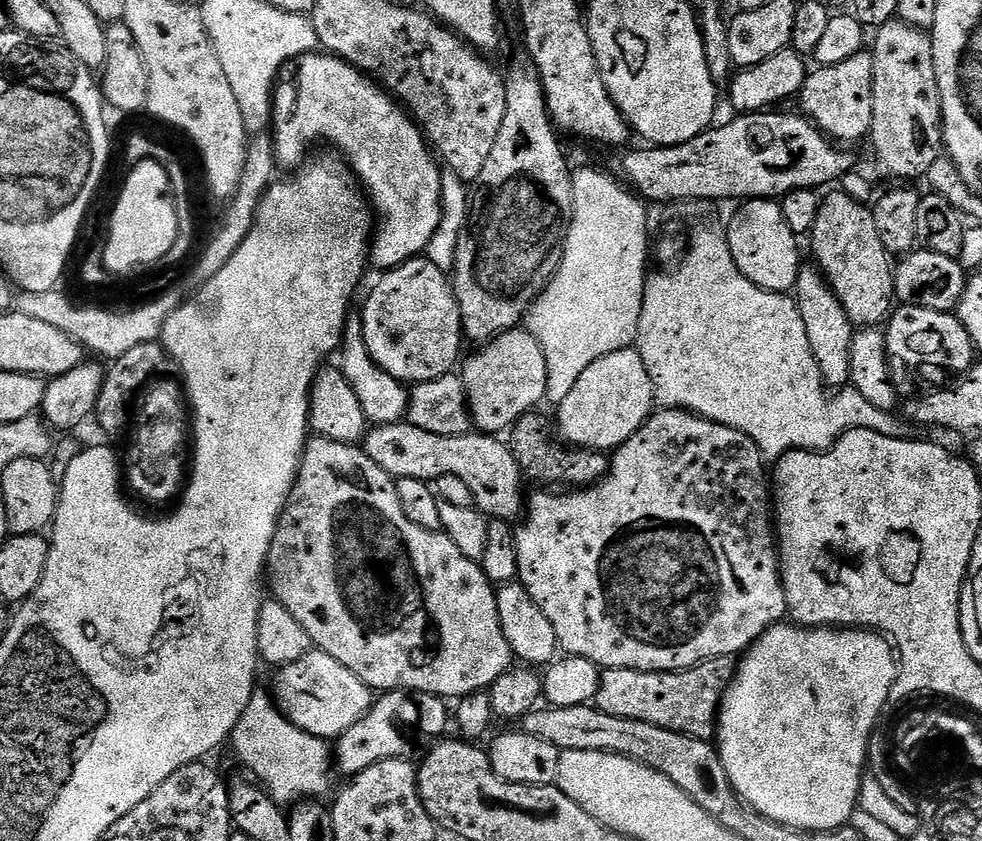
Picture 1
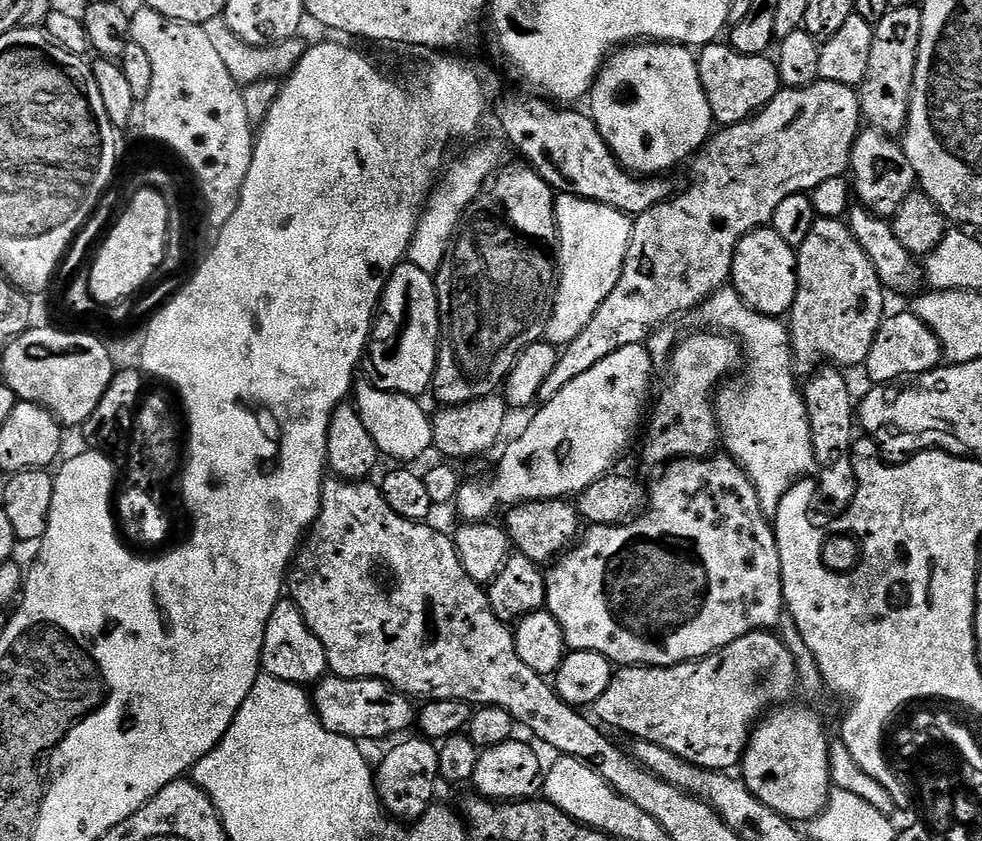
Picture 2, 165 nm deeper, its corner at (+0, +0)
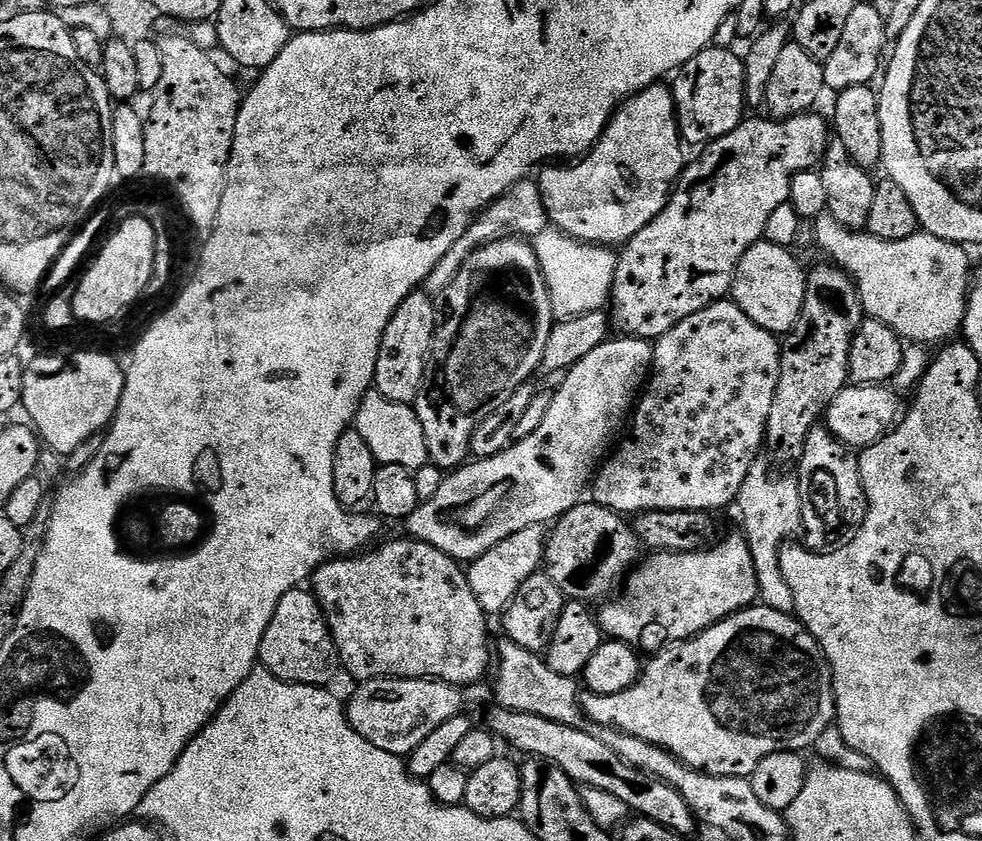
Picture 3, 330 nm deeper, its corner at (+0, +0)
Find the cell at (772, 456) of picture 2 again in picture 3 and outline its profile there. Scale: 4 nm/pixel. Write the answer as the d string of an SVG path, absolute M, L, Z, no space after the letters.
M757 458L753 461L746 474L746 482L742 482L742 490L736 495L734 508L740 511L739 531L750 546L750 554L754 558L754 574L760 591L759 603L770 610L792 614L796 610L794 593L782 578L780 550L802 528L800 482L795 475L775 476L771 470L767 459Z

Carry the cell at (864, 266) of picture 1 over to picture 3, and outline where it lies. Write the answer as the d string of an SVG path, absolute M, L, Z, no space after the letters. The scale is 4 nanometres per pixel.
M831 262L823 263L818 265L813 272L807 273L806 294L802 302L800 317L782 340L778 390L774 390L774 406L770 406L770 418L766 422L766 430L764 431L763 451L773 465L799 465L806 442L806 434L810 434L810 430L821 423L830 402L849 383L850 346L861 322L866 319L860 295L851 276L844 269L836 267Z

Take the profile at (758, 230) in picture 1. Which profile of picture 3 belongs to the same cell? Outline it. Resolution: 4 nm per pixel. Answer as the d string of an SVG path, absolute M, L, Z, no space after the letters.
M761 242L750 246L738 262L732 276L731 299L762 330L773 334L787 334L798 322L806 294L806 272L800 269L793 253L782 246Z

